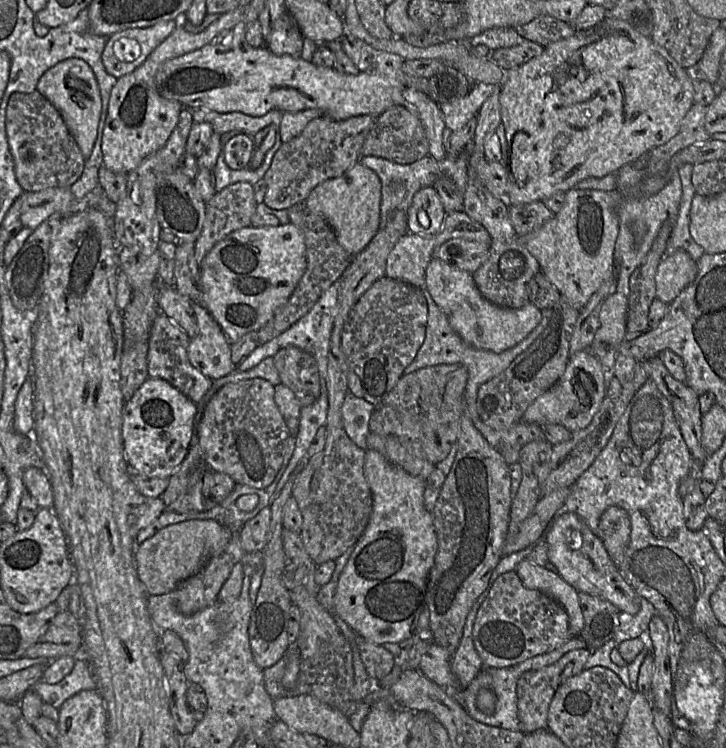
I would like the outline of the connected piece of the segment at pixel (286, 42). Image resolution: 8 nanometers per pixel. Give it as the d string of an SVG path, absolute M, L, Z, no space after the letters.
M288 13L278 19L266 42L271 53L277 56L300 58L305 38Z

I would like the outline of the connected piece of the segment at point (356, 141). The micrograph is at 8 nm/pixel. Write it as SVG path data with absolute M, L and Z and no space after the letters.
M324 115L309 122L300 135L283 143L273 156L263 177L267 186L263 204L275 210L304 204L315 187L341 176L353 167L360 159L362 146L376 118L360 115L346 120L334 120Z

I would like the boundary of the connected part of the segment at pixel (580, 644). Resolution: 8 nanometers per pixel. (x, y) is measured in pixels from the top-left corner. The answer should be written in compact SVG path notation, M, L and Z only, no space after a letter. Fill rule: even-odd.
M573 637L564 645L555 649L554 651L527 659L526 661L517 665L506 668L484 668L473 679L473 681L468 685L466 689L462 689L451 694L459 701L459 703L464 707L468 714L476 721L488 726L499 727L510 731L522 731L521 724L518 718L517 707L518 679L527 671L537 670L552 665L566 653L579 649L588 650L585 641L581 637ZM481 688L491 688L497 696L496 709L493 715L484 714L479 710L477 706L477 695Z

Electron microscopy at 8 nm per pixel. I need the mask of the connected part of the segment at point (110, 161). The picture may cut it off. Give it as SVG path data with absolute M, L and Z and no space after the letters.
M237 8L223 14L200 32L187 31L177 26L142 65L117 79L110 93L101 134L102 165L105 168L114 173L128 174L164 147L184 107L178 101L166 99L159 94L155 83L157 71L166 61L211 44L219 34L230 31L238 24L244 12L245 8Z

